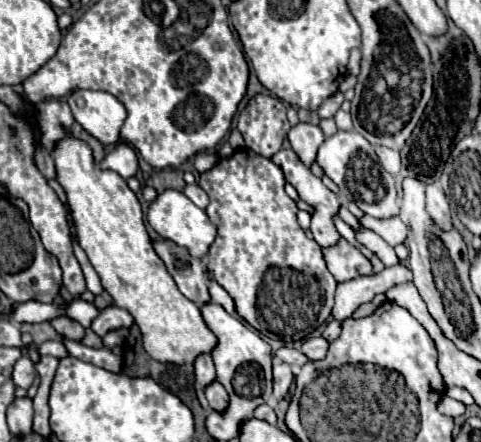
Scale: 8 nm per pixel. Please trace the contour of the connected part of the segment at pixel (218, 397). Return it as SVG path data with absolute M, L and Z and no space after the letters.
M215 380L215 382L211 382L211 384L205 388L205 396L207 396L207 402L209 402L209 406L211 406L213 410L223 412L223 410L227 408L229 396L227 396L227 392L225 392L223 384L219 384L217 380Z

